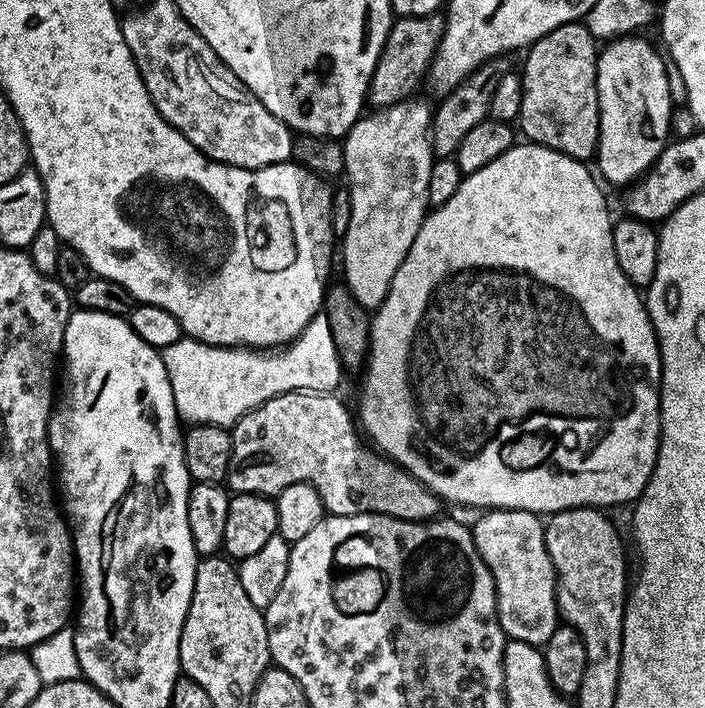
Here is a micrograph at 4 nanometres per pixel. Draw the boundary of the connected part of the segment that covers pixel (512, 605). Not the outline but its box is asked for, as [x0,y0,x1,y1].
[471,508,558,646]

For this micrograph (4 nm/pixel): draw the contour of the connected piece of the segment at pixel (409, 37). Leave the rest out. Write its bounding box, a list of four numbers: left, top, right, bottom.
[367,14,445,110]

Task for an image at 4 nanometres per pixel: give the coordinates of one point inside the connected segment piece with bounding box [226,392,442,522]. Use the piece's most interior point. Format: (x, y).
(310, 438)

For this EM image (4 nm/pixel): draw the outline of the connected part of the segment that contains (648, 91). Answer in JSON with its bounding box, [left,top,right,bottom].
[594,34,674,186]

